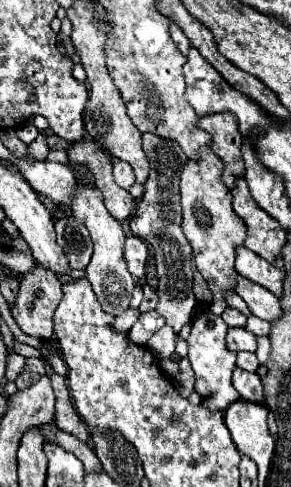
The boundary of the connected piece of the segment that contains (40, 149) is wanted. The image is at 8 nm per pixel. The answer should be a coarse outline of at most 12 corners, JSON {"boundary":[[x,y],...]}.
{"boundary":[[38,135],[28,147],[28,155],[34,159],[46,159],[46,137]]}

